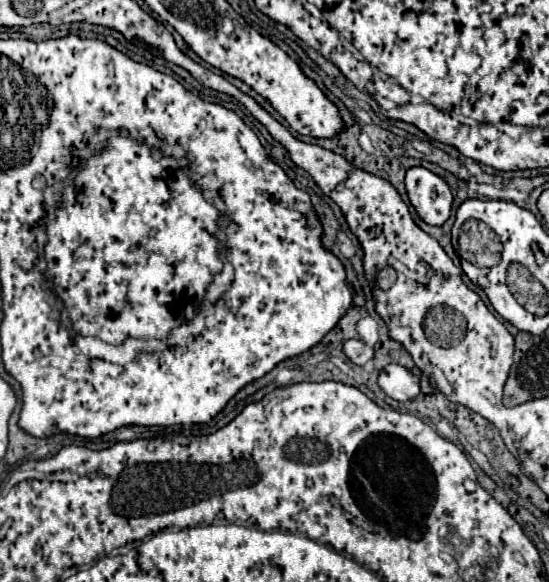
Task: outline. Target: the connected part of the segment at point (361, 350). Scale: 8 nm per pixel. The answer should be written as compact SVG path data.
M346 340L342 346L342 352L358 366L364 366L374 358L374 350L366 346L362 340Z

